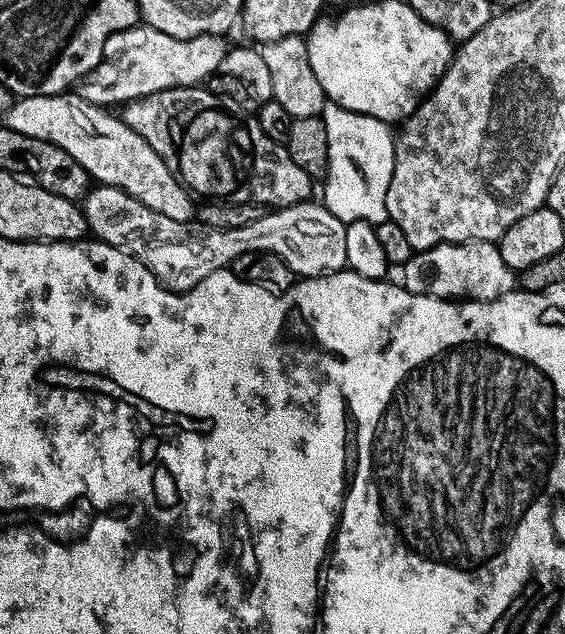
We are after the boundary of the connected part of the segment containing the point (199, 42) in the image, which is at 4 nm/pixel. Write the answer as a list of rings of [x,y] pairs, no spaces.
[[[147,26],[127,28],[124,32],[116,32],[108,39],[104,48],[104,56],[89,76],[85,76],[78,85],[78,94],[86,102],[101,106],[123,106],[129,100],[140,100],[155,92],[167,88],[191,88],[207,81],[219,69],[222,58],[230,47],[224,36],[195,36],[194,38],[170,38],[170,34],[162,34],[162,30],[154,30]]]

